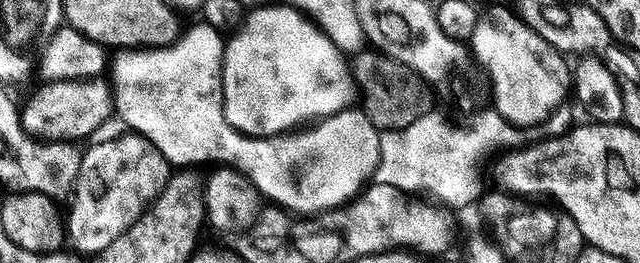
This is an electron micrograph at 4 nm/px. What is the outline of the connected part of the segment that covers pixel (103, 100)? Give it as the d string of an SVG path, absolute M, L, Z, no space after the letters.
M103 79L86 81L48 81L40 84L31 105L22 106L23 130L41 141L78 142L78 137L95 133L113 117L113 98L108 82Z

